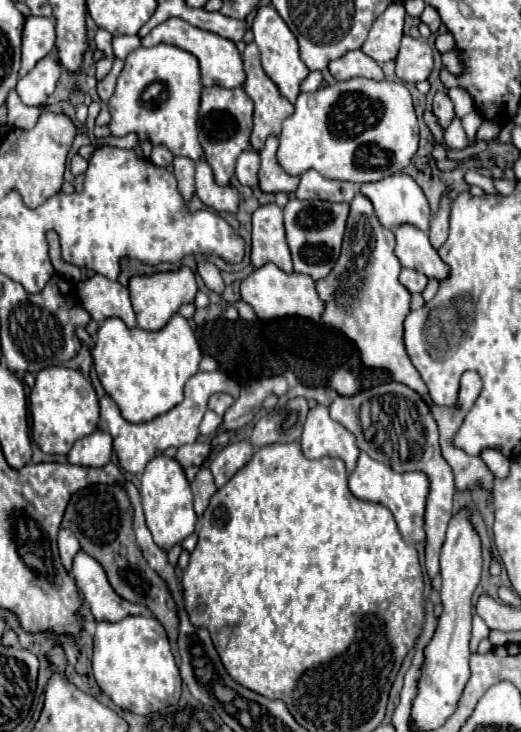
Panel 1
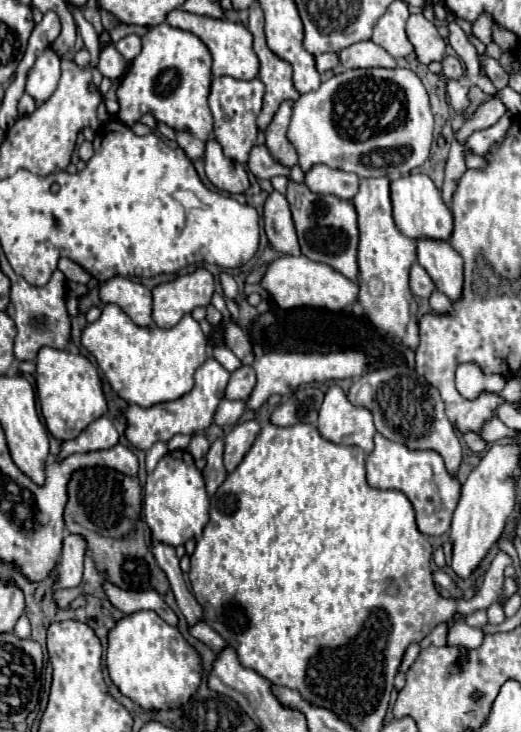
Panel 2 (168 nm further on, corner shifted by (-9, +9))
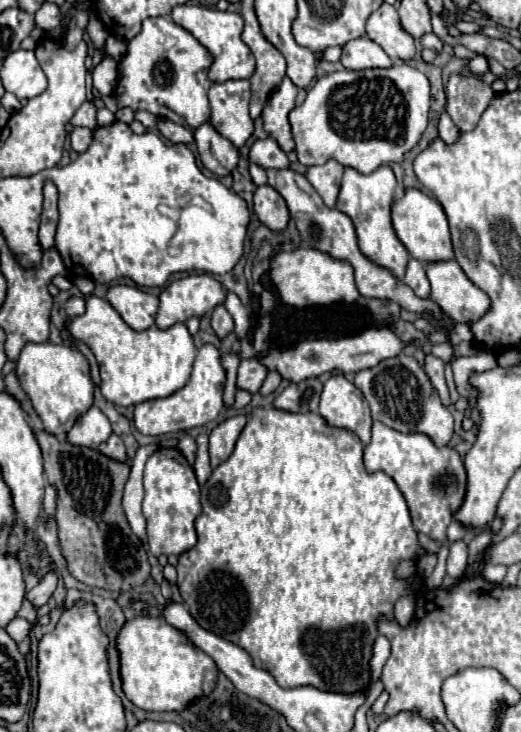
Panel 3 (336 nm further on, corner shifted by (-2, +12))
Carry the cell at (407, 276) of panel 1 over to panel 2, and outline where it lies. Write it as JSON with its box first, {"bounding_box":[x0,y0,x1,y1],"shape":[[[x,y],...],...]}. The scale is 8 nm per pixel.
{"bounding_box":[411,263,435,299],"shape":[[[415,263],[415,265],[411,267],[411,291],[413,291],[417,297],[427,299],[433,289],[435,289],[435,283],[431,283],[431,277],[427,275],[427,271],[425,271],[419,263]]]}

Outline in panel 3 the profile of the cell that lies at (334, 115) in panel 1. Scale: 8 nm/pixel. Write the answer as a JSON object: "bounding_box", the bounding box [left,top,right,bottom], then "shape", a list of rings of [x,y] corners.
{"bounding_box":[290,62,428,174],"shape":[[[406,62],[392,68],[332,72],[320,78],[306,100],[290,112],[298,160],[316,166],[334,158],[342,166],[370,174],[382,164],[402,160],[418,144],[428,124],[428,110],[428,78]]]}

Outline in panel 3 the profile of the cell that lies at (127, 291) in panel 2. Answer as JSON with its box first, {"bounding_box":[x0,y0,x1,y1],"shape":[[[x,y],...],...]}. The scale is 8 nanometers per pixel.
{"bounding_box":[106,284,160,332],"shape":[[[120,284],[108,290],[106,300],[116,308],[116,312],[132,330],[140,332],[154,326],[154,318],[160,306],[158,296]]]}

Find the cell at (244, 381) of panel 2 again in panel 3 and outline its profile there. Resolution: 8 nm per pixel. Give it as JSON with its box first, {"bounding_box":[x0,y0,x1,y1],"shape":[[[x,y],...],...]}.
{"bounding_box":[238,358,268,394],"shape":[[[258,358],[242,360],[238,368],[238,388],[244,388],[254,394],[260,390],[266,374],[268,374],[268,368],[264,368],[264,364]]]}

